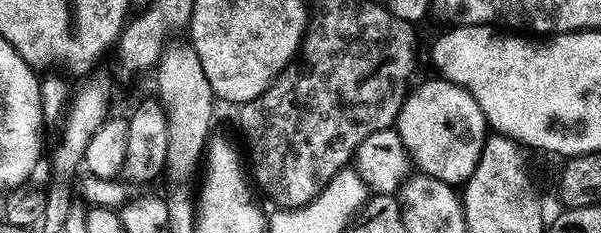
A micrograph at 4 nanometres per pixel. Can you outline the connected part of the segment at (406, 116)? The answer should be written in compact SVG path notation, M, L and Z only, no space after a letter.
M441 76L422 82L407 93L396 129L413 165L421 173L451 184L462 184L470 178L488 136L488 123L480 104L472 100L467 90Z

